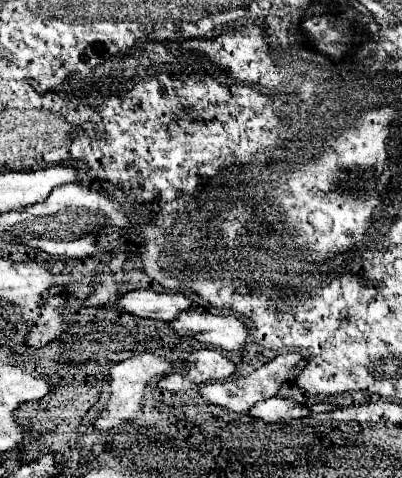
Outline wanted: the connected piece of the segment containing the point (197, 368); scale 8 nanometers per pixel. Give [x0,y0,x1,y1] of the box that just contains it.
[188,350,236,384]

